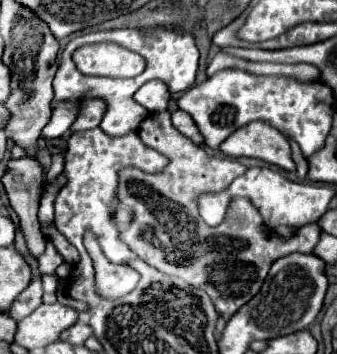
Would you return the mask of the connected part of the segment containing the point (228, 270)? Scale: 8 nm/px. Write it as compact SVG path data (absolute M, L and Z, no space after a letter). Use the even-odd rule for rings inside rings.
M169 111L149 115L139 127L139 137L147 143L147 147L165 155L169 163L159 173L145 173L137 167L125 167L119 171L117 199L133 209L131 225L119 233L119 239L147 265L165 275L181 277L189 285L207 291L223 319L229 319L261 289L269 273L269 253L271 263L291 253L313 253L321 237L321 227L317 223L301 227L291 241L283 243L273 233L269 235L269 231L261 229L259 213L253 209L251 201L243 197L235 197L231 201L221 225L205 225L193 199L199 193L225 191L231 181L243 175L247 169L239 161L207 155L203 147L195 145L189 137L173 127ZM213 277L219 277L219 283L213 281Z

